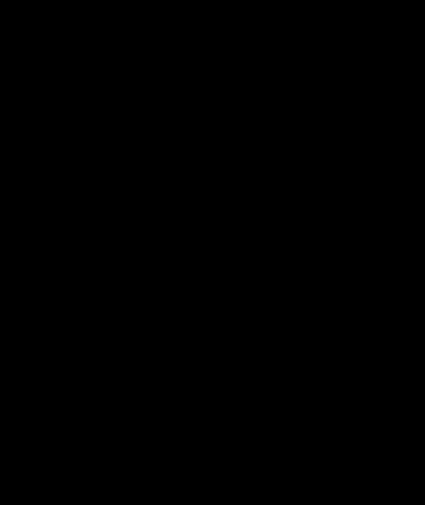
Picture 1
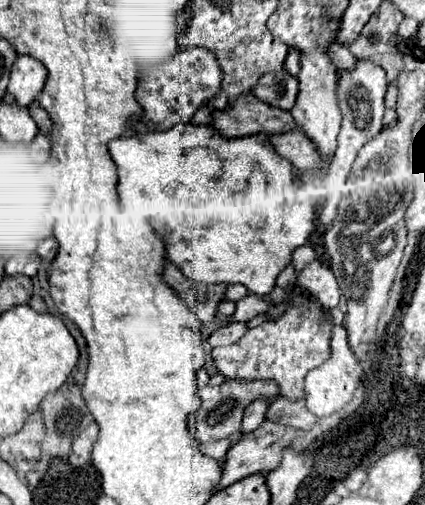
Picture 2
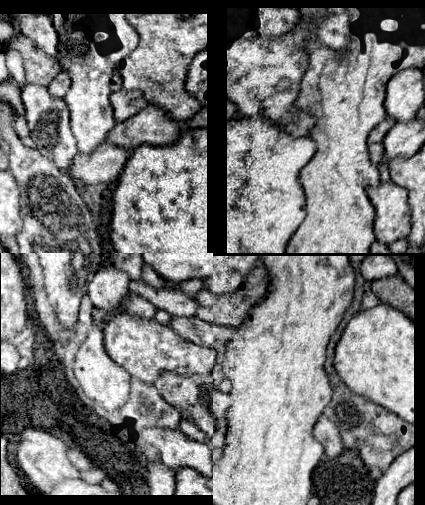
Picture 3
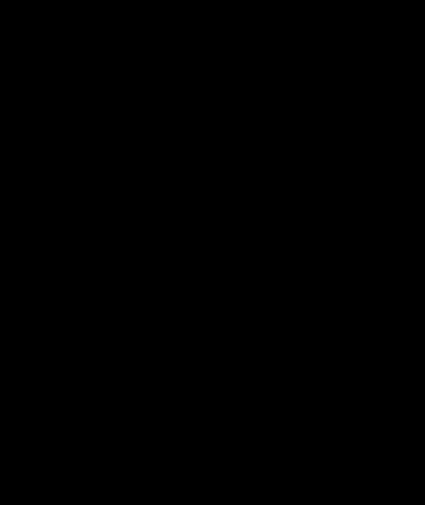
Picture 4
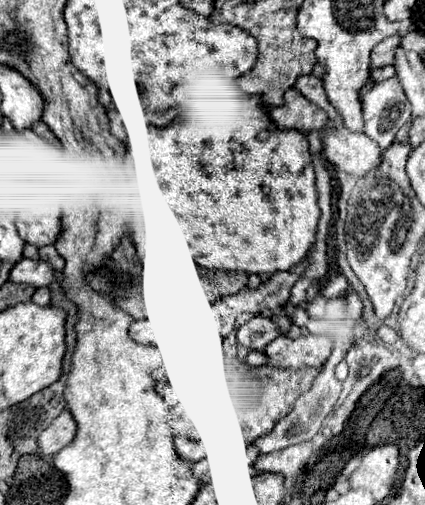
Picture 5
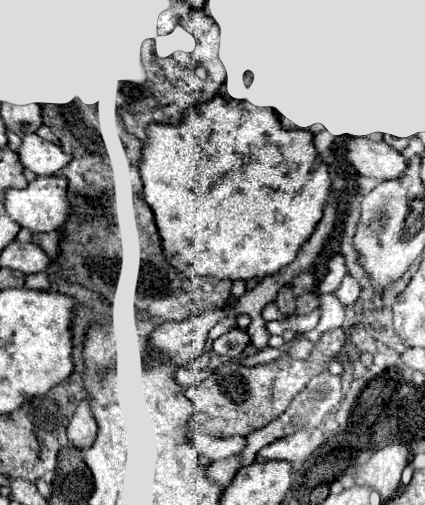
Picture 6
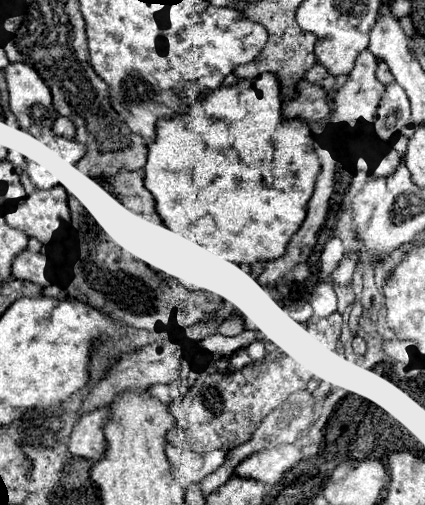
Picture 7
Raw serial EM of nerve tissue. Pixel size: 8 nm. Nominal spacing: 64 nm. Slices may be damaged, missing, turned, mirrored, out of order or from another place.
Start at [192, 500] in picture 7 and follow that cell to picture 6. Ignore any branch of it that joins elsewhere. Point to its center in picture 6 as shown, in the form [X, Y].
[222, 471]

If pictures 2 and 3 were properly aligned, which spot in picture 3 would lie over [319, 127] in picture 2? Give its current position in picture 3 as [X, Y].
[92, 139]

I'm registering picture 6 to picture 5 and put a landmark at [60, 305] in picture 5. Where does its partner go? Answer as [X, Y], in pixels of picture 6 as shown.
[52, 295]

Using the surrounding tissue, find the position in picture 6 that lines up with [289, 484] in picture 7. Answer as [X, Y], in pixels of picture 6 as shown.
[319, 463]

